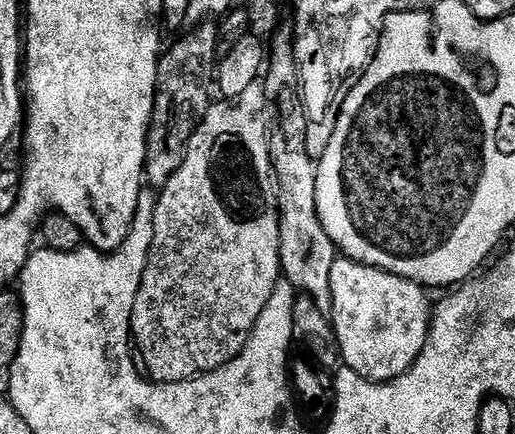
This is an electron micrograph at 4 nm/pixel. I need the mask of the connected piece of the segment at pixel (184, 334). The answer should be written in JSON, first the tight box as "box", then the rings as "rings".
{"box":[130,82,282,384],"rings":[[[254,82],[233,104],[222,105],[226,106],[214,104],[207,109],[206,115],[202,117],[202,123],[198,126],[198,131],[194,133],[192,140],[186,146],[186,155],[176,176],[172,176],[172,180],[168,180],[168,184],[161,187],[158,194],[158,203],[154,213],[152,248],[142,273],[140,292],[136,292],[136,304],[132,308],[132,320],[130,321],[132,342],[133,345],[134,342],[138,345],[138,354],[142,357],[143,364],[146,365],[145,373],[158,384],[182,382],[185,378],[197,378],[199,374],[210,374],[240,354],[244,344],[250,339],[256,320],[260,320],[260,312],[264,312],[264,304],[268,304],[268,296],[272,296],[282,272],[280,220],[277,205],[272,201],[272,191],[275,189],[276,182],[272,177],[270,164],[268,129],[266,130],[266,122],[262,119],[262,109],[267,109],[268,106],[263,83]]]}

